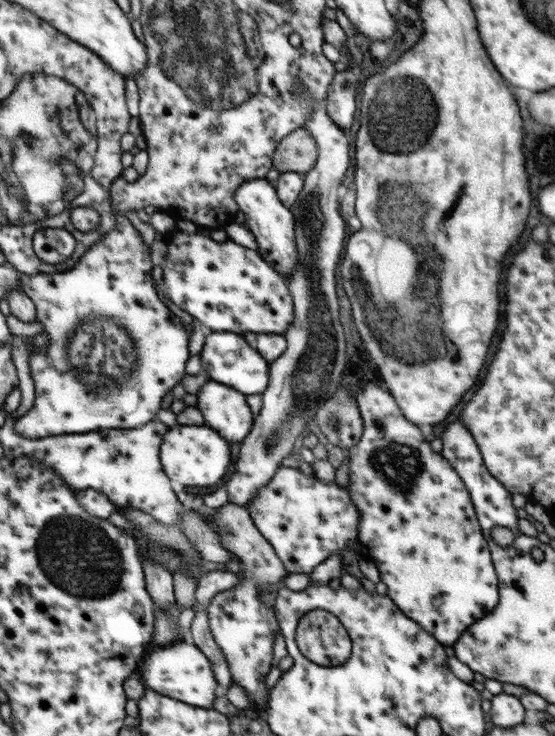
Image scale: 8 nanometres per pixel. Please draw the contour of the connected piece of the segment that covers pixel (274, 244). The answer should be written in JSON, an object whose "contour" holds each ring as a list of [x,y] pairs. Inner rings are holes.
{"contour":[[[265,178],[242,183],[235,190],[234,200],[245,214],[244,226],[250,229],[258,241],[261,257],[287,280],[287,276],[298,269],[299,262],[294,213],[282,204],[275,185]]]}

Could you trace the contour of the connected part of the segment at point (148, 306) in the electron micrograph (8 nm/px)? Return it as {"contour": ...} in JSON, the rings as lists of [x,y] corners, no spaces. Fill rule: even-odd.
{"contour":[[[112,211],[115,218],[114,228],[106,233],[100,241],[94,243],[74,268],[64,273],[38,273],[35,275],[20,273],[20,289],[30,297],[35,305],[36,323],[42,324],[43,332],[41,334],[48,337],[48,346],[44,352],[36,352],[33,342],[29,342],[32,379],[34,380],[34,389],[37,391],[36,400],[38,400],[38,404],[34,404],[32,410],[26,412],[16,422],[16,431],[20,432],[22,437],[40,439],[56,436],[56,434],[84,434],[84,432],[92,432],[92,430],[100,430],[100,428],[130,429],[141,427],[147,422],[157,420],[162,398],[180,383],[186,374],[186,363],[191,356],[190,350],[188,350],[191,334],[186,332],[184,323],[180,322],[180,318],[175,316],[158,297],[155,281],[152,279],[151,251],[144,245],[140,233],[125,215]]]}

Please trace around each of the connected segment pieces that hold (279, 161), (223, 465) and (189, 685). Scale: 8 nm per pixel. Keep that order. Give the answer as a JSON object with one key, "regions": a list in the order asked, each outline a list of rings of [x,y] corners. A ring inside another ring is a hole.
{"regions":[[[[304,128],[293,130],[275,148],[273,167],[283,172],[305,174],[314,168],[318,158],[316,139]]],[[[176,425],[162,440],[160,460],[170,480],[178,480],[184,486],[212,486],[230,466],[230,455],[228,442],[207,425]]],[[[184,641],[150,651],[141,666],[141,678],[158,694],[200,708],[212,709],[219,690],[208,657],[195,644]]]]}

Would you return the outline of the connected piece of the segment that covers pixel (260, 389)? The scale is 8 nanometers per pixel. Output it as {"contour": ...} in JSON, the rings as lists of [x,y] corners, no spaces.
{"contour":[[[208,332],[201,355],[202,371],[209,379],[247,394],[262,394],[268,388],[270,364],[252,346],[249,346],[242,335],[232,332]]]}

